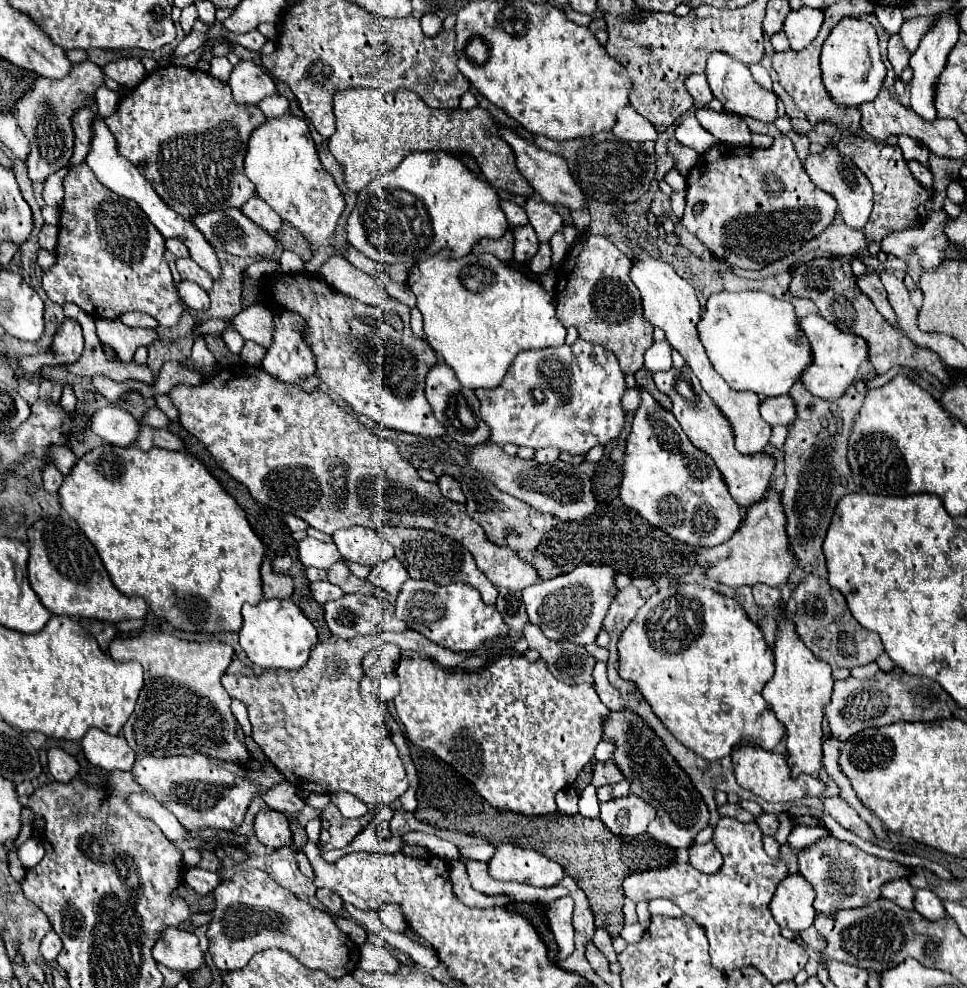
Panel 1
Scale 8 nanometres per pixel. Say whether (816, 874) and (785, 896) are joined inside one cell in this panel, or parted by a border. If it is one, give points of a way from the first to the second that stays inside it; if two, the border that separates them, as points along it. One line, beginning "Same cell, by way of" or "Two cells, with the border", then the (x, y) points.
Two cells, with the border (799, 873), (801, 873), (809, 881), (809, 884), (814, 888), (816, 896), (813, 902), (813, 906), (815, 907), (816, 913)

